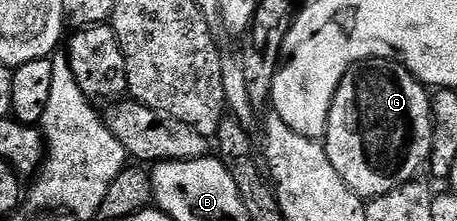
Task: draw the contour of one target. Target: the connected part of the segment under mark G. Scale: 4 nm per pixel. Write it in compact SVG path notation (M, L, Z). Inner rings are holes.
M368 58L365 62L356 63L355 66L351 66L348 69L346 76L342 76L342 80L338 84L336 95L330 108L330 116L328 117L328 131L324 133L322 141L325 152L330 156L330 164L334 164L334 169L337 170L338 176L342 176L342 180L346 180L349 188L360 195L361 198L371 200L390 192L394 188L398 188L404 181L413 177L412 169L415 166L423 167L427 163L428 155L432 153L432 100L429 87L417 80L406 67L401 66L395 60Z

